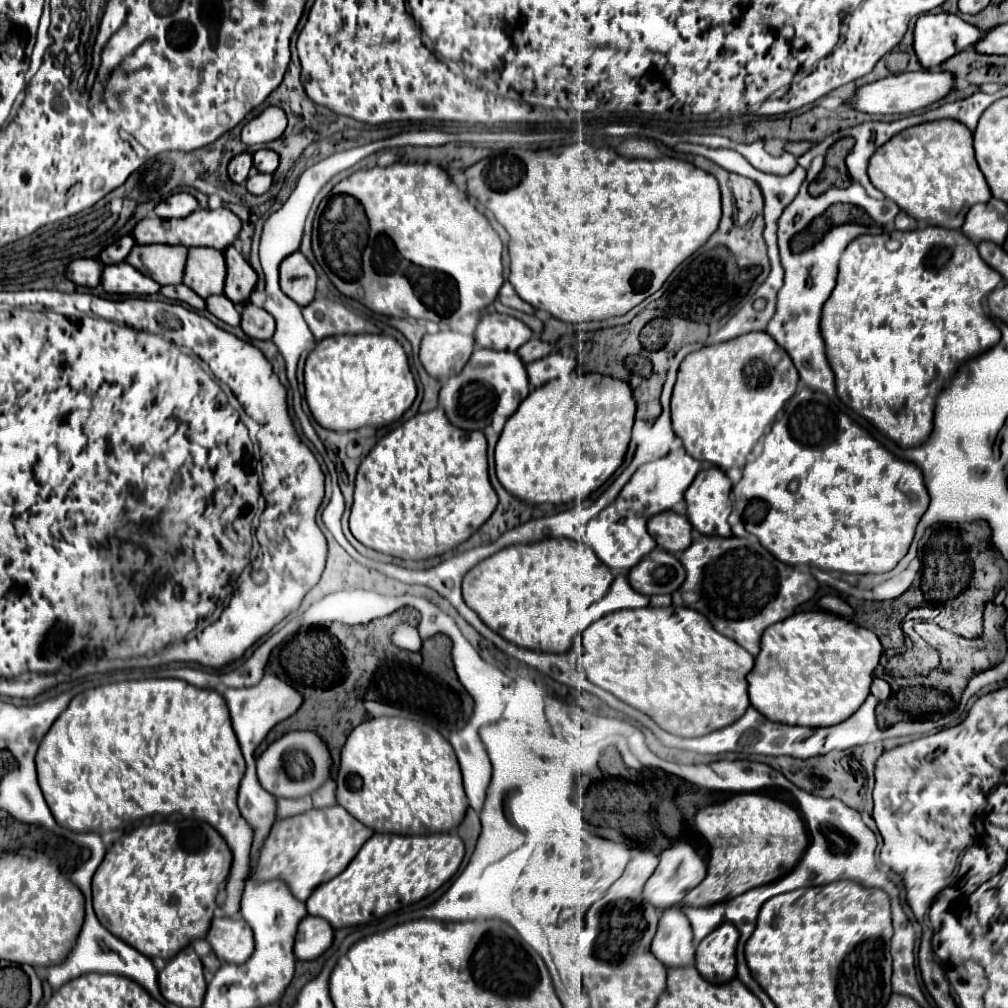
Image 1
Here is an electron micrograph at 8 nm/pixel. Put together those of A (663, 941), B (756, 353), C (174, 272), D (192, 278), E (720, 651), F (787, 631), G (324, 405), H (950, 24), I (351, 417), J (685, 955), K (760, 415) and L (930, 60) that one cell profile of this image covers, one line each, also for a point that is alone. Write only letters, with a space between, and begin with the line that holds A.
A J
B K
C
D
E
F
G I
H L

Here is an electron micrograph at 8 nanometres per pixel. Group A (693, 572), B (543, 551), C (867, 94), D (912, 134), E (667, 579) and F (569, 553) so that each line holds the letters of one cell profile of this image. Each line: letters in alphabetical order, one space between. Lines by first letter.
A
B F
C
D
E

